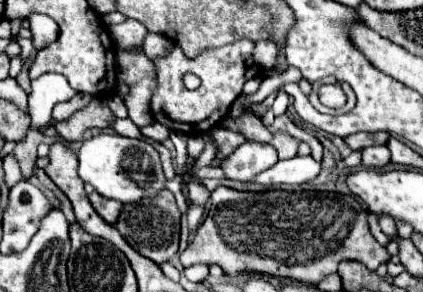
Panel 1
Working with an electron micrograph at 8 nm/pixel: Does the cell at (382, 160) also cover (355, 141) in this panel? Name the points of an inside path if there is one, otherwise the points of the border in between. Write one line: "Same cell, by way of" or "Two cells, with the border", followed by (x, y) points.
Two cells, with the border (360, 150), (365, 149), (365, 147), (372, 147), (373, 145), (387, 146)

